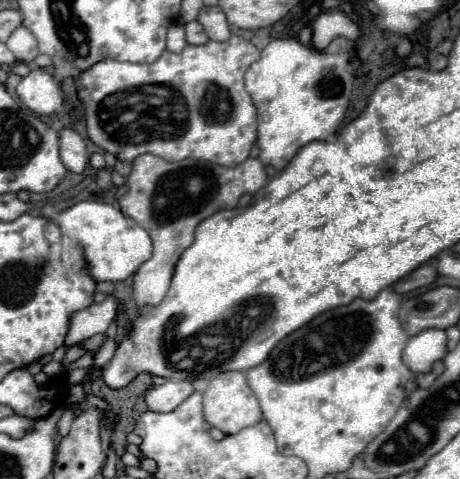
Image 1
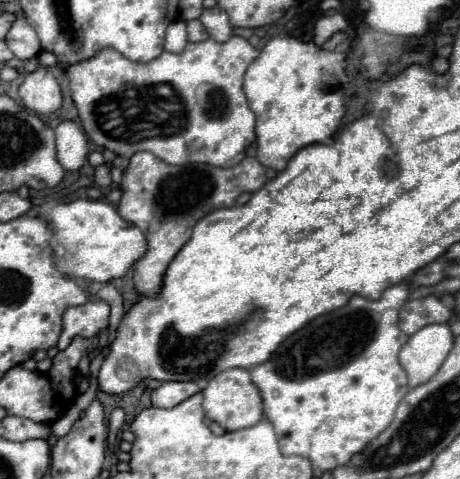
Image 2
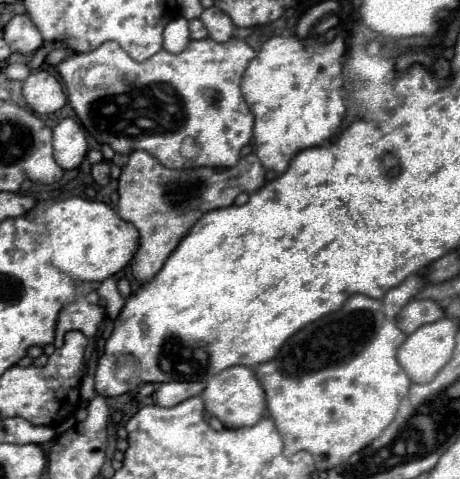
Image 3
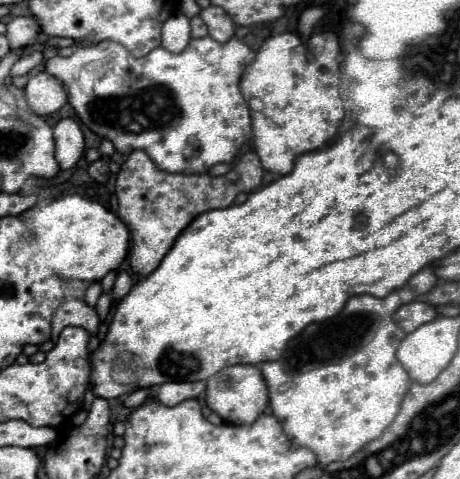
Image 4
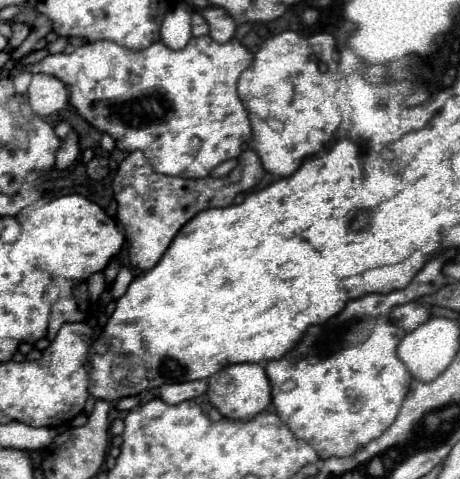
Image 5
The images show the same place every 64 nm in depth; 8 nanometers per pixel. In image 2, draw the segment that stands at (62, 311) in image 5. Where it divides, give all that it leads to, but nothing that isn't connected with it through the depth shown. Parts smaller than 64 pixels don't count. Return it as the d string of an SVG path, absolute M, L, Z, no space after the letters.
M102 300L66 308L62 316L62 334L58 340L58 350L64 350L74 336L84 336L84 338L96 336L100 330L108 326L108 316L110 316L110 306Z

